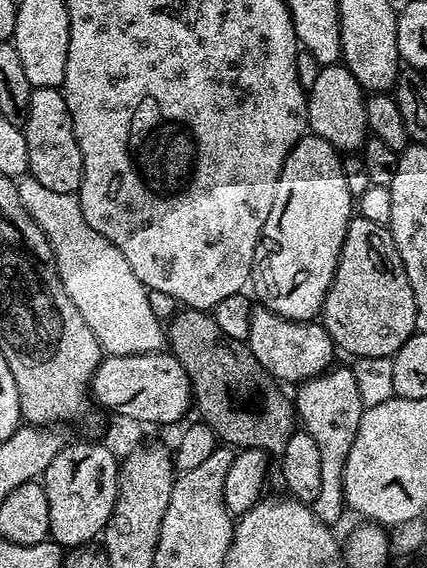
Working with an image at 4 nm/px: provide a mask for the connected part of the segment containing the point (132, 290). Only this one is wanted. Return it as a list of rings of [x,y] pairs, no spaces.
[[[30,176],[18,179],[21,204],[33,216],[33,220],[45,232],[51,241],[51,251],[55,253],[55,267],[59,270],[61,284],[69,292],[69,300],[77,304],[85,324],[93,328],[99,345],[108,355],[129,356],[130,354],[153,354],[162,351],[165,346],[165,326],[159,323],[155,315],[152,295],[147,287],[133,276],[129,260],[117,252],[105,236],[101,236],[83,219],[79,207],[78,194],[52,192],[37,184]]]

